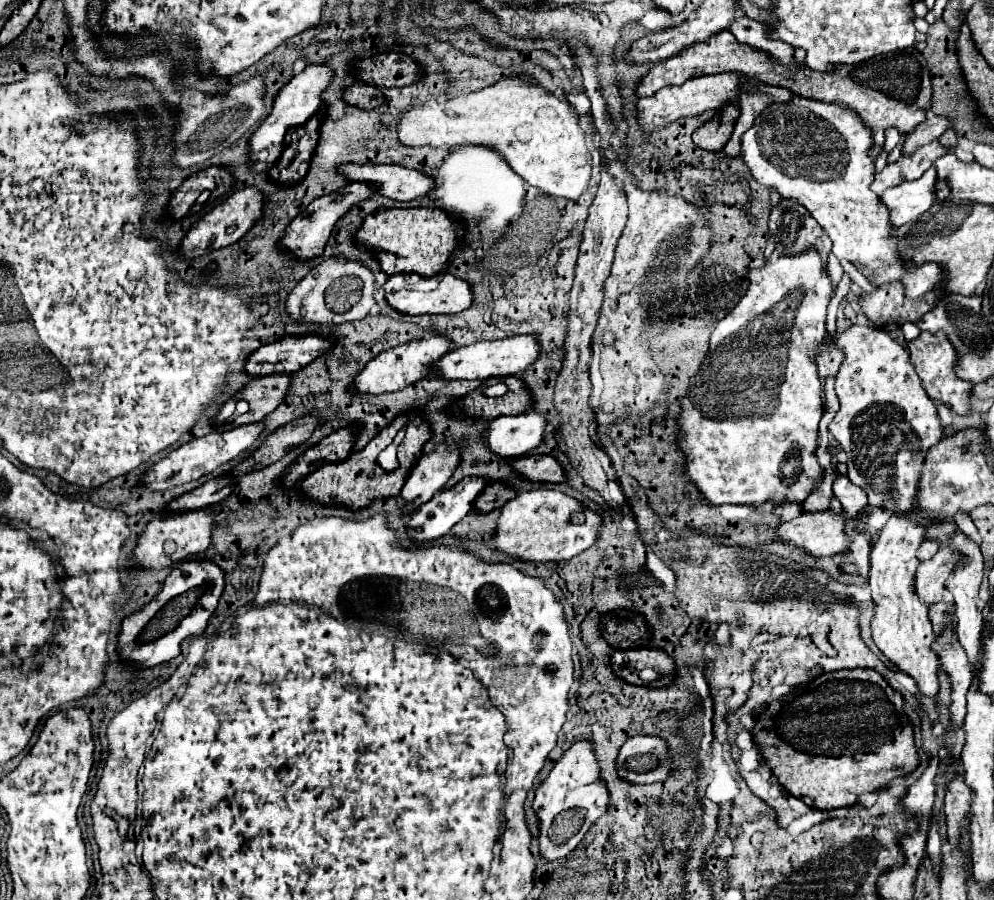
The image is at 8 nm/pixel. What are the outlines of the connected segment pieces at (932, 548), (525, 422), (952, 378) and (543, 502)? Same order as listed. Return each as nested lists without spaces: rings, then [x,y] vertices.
[[[927,541],[917,550],[917,558],[919,561],[929,560],[939,550],[939,543],[936,541]]]
[[[537,411],[497,417],[487,429],[487,443],[501,457],[519,457],[543,443],[545,427],[547,417]]]
[[[923,331],[917,339],[907,343],[909,353],[911,353],[911,363],[923,383],[923,389],[929,393],[929,397],[935,397],[943,403],[949,403],[959,415],[965,415],[969,409],[969,397],[971,397],[971,383],[961,381],[955,373],[953,373],[953,365],[955,365],[955,349],[953,345],[947,341],[945,333],[927,333]]]
[[[541,487],[507,501],[497,521],[493,547],[527,561],[563,561],[591,547],[603,529],[603,515],[557,489]]]

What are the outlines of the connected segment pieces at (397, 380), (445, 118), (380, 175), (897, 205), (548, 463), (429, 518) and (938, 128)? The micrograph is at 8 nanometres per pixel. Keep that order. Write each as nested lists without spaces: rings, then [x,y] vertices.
[[[431,335],[431,337],[423,337],[423,339],[415,339],[397,347],[391,347],[387,351],[381,351],[375,359],[371,359],[367,363],[367,367],[359,373],[359,377],[355,377],[355,389],[361,393],[385,393],[385,391],[399,391],[419,379],[425,379],[429,375],[433,375],[435,371],[435,363],[439,361],[439,357],[443,357],[445,353],[449,353],[449,349],[453,347],[453,341],[447,335]]]
[[[513,73],[495,85],[451,101],[427,101],[407,107],[397,133],[399,141],[409,147],[467,143],[491,147],[529,185],[551,197],[579,199],[591,179],[591,147],[595,143],[595,131],[583,129],[579,119],[569,101],[547,91],[531,73]]]
[[[347,163],[341,165],[341,173],[347,175],[347,181],[367,181],[373,183],[379,191],[379,195],[383,197],[391,197],[397,201],[413,201],[419,197],[425,197],[429,193],[429,189],[435,187],[435,179],[423,171],[411,169],[411,167],[403,167],[403,165],[355,165],[355,163]]]
[[[931,167],[919,179],[891,187],[881,195],[881,201],[885,201],[885,205],[891,211],[891,221],[895,227],[911,223],[919,215],[931,209],[931,205],[937,199],[935,183],[937,177],[935,177],[935,169]]]
[[[531,455],[519,461],[511,461],[511,465],[531,481],[545,481],[545,483],[563,483],[567,481],[567,473],[561,463],[553,455]]]
[[[471,475],[471,477],[465,477],[461,479],[457,485],[453,485],[451,489],[443,489],[439,491],[429,503],[421,505],[417,509],[417,513],[413,515],[411,523],[409,523],[409,537],[415,539],[415,541],[433,541],[433,539],[439,539],[443,537],[445,533],[451,531],[451,527],[463,519],[475,505],[475,499],[483,493],[483,489],[489,485],[489,477],[479,477],[479,475]]]
[[[927,113],[927,121],[923,121],[923,125],[919,125],[919,129],[915,129],[915,133],[907,135],[903,153],[911,153],[911,149],[915,149],[915,145],[925,145],[927,141],[941,137],[949,129],[949,125],[951,125],[951,121],[947,117]]]

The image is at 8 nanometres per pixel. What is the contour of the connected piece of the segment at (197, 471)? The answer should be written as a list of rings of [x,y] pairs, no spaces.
[[[261,421],[261,423],[253,423],[253,425],[241,425],[241,427],[235,427],[235,429],[229,429],[229,431],[221,431],[221,433],[215,431],[215,433],[203,435],[199,439],[191,439],[189,443],[181,445],[179,449],[171,451],[167,457],[163,457],[159,463],[155,463],[149,469],[149,473],[141,479],[141,483],[147,485],[153,491],[165,491],[165,489],[171,489],[171,487],[177,487],[177,485],[191,483],[195,479],[215,471],[223,463],[235,459],[243,451],[247,451],[259,439],[263,429],[265,429],[265,423]]]

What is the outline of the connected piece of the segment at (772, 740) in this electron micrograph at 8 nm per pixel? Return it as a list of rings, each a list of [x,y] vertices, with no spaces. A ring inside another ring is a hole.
[[[873,669],[823,673],[815,681],[785,695],[781,701],[771,703],[769,709],[757,717],[753,741],[759,745],[759,753],[771,767],[775,779],[793,797],[821,811],[851,807],[859,803],[861,795],[881,791],[893,779],[905,777],[919,767],[913,723],[903,713],[903,707],[903,695]]]

